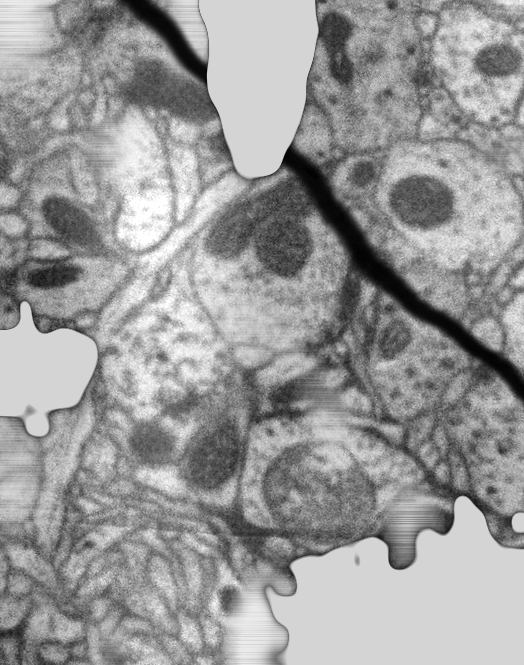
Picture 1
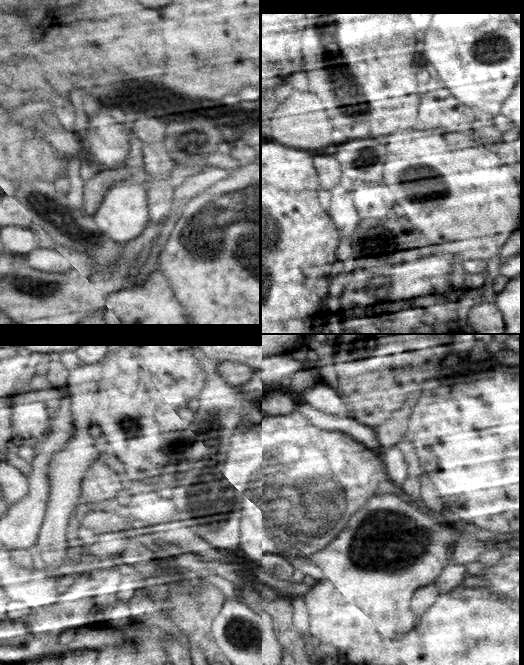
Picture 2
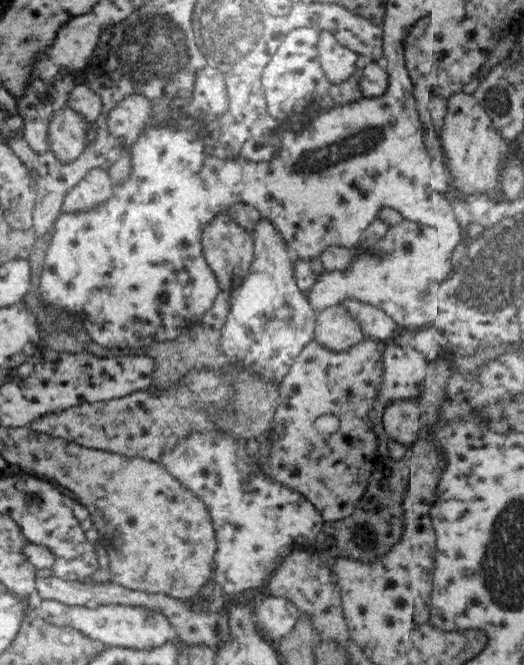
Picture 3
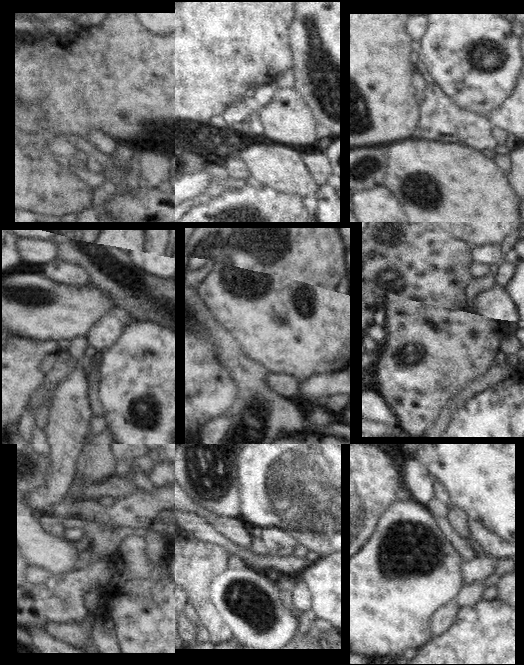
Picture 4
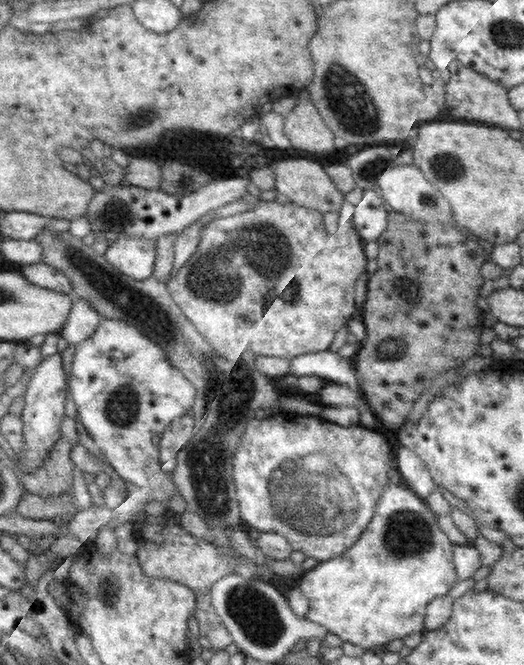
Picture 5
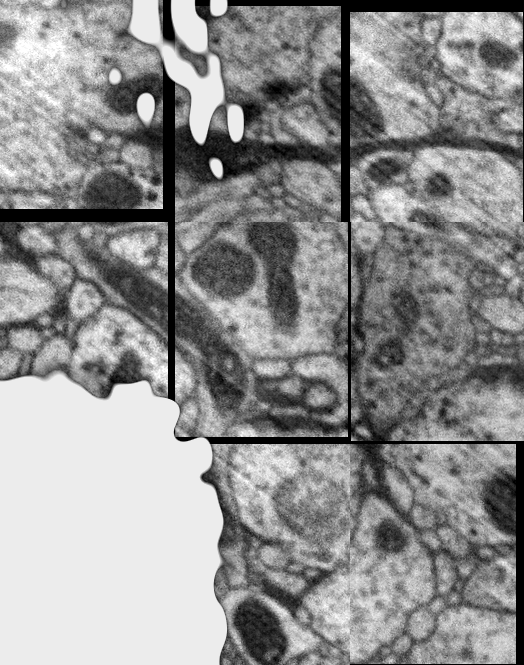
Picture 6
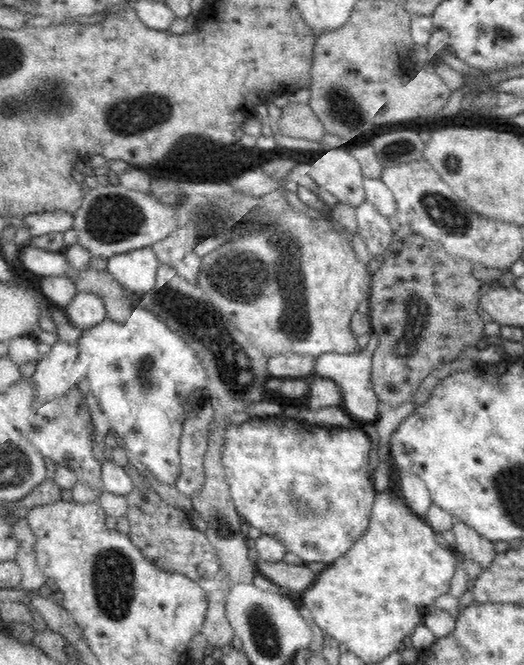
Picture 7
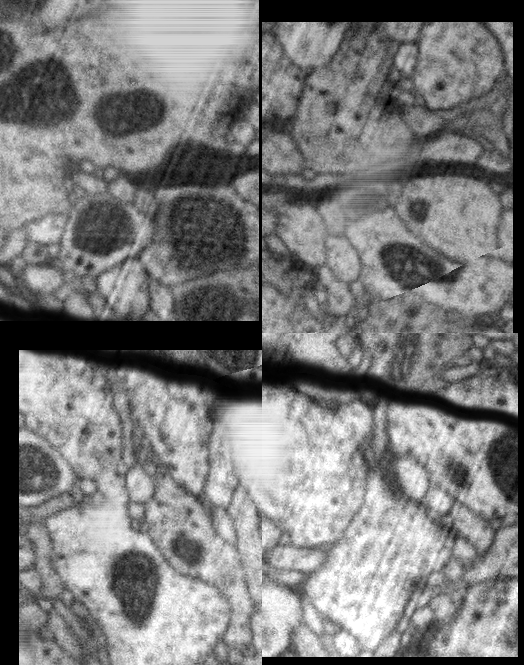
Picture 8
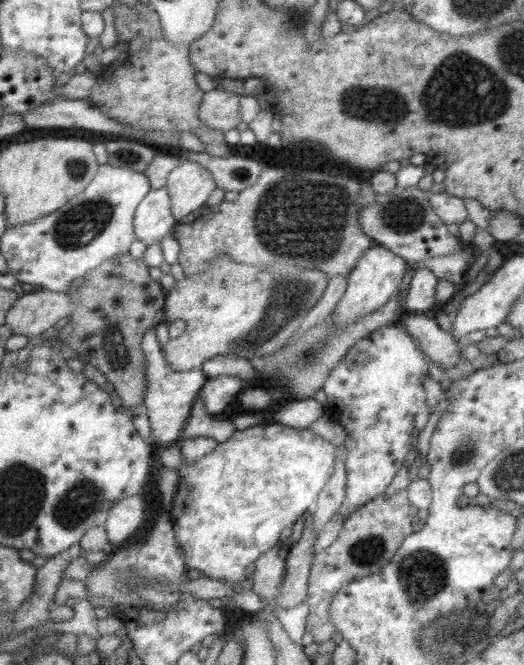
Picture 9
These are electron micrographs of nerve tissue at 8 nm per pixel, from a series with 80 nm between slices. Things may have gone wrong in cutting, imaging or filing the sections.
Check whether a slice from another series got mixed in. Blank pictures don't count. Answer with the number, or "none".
3

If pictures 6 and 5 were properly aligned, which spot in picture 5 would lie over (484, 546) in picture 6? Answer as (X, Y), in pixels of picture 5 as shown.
(500, 539)

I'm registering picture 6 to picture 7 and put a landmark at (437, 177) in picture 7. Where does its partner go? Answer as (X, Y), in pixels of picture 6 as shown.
(426, 196)

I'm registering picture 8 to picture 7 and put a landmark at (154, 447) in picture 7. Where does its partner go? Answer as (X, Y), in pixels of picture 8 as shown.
(179, 445)

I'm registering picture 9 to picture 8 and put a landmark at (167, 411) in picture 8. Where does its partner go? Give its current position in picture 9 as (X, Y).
(392, 424)

